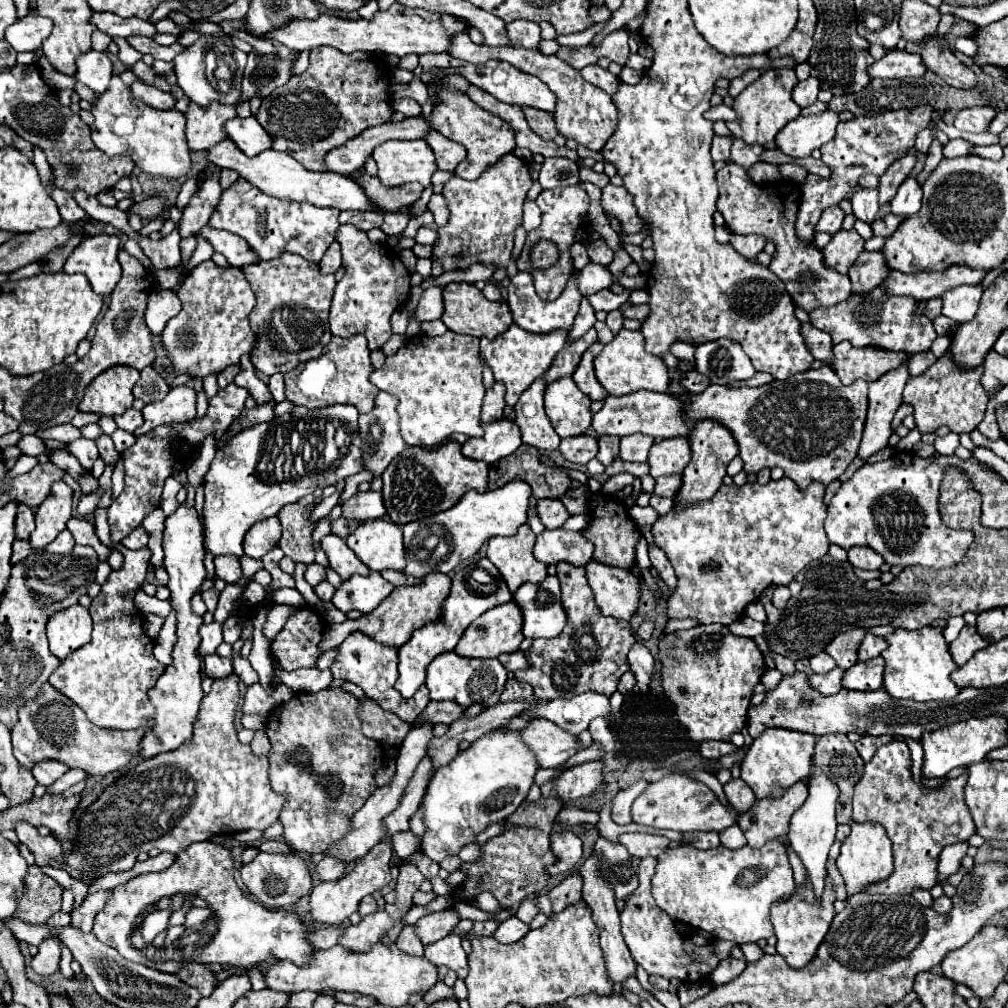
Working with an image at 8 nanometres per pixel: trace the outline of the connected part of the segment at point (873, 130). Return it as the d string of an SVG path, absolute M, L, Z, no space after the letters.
M921 104L913 110L909 108L893 110L893 112L871 116L871 118L855 116L849 122L841 122L837 126L835 138L827 142L827 146L821 146L821 154L823 154L821 160L833 170L833 176L821 178L821 176L809 174L805 182L801 184L801 206L799 206L797 224L795 224L797 226L795 230L799 230L799 238L803 238L803 242L813 242L815 224L821 212L829 206L839 204L857 186L859 176L863 174L881 176L895 160L903 158L903 154L907 154L907 150L913 148L917 132L927 128L929 122L931 122L929 104Z

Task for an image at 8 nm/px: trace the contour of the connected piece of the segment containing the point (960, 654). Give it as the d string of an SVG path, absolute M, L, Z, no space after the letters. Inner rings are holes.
M967 624L961 628L957 640L953 640L953 642L949 644L951 654L953 654L953 660L955 660L955 664L959 664L959 666L963 666L977 650L983 650L983 648L987 648L987 646L989 646L989 644L979 636L977 628L975 628L975 626L967 626Z

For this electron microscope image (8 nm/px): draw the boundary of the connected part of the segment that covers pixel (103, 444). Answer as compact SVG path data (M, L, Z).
M101 436L99 440L97 440L97 448L99 448L99 456L101 456L101 460L107 464L107 466L115 466L117 462L119 462L119 452L115 450L115 446L113 446L113 440L109 438L109 436Z

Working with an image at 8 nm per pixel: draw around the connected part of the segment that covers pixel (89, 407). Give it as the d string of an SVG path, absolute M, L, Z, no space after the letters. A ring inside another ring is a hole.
M115 366L111 370L105 370L103 374L99 374L85 390L85 398L79 404L81 412L95 412L99 416L117 416L123 414L125 410L129 410L133 406L133 386L139 380L139 372L135 368L129 366Z

